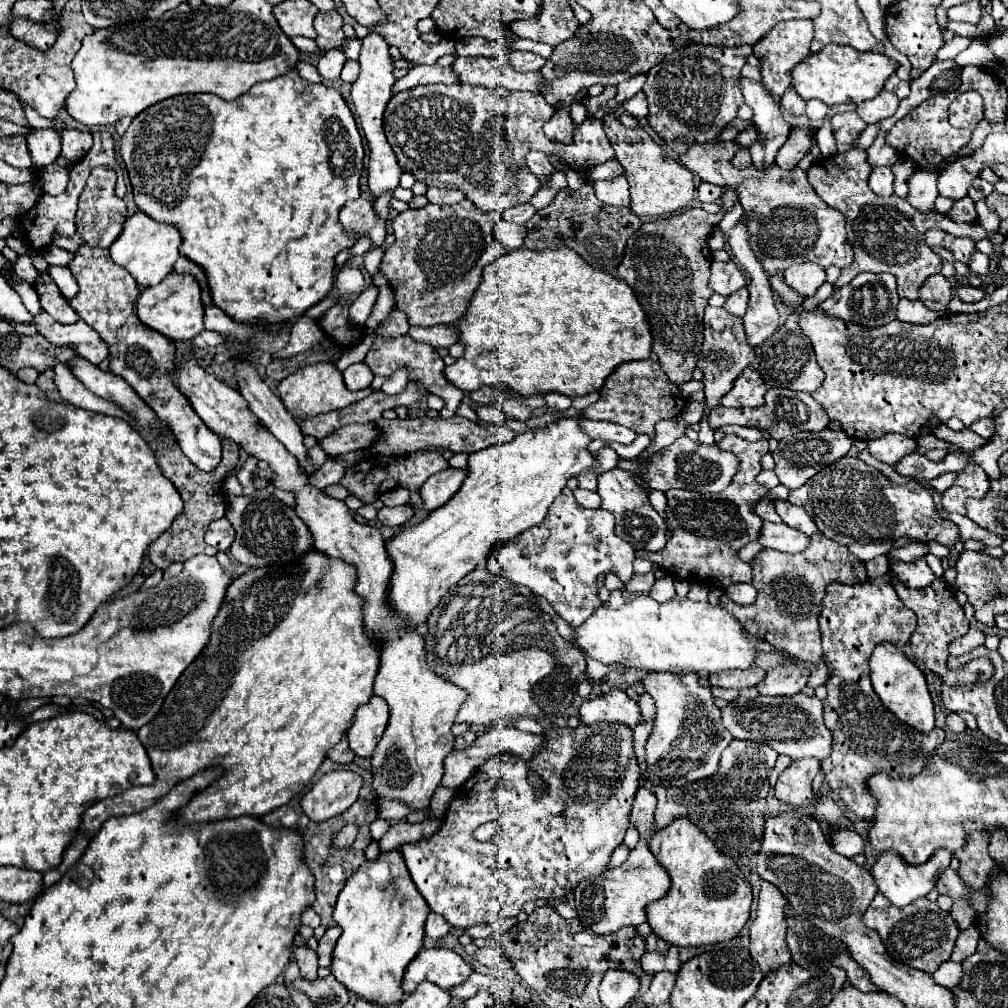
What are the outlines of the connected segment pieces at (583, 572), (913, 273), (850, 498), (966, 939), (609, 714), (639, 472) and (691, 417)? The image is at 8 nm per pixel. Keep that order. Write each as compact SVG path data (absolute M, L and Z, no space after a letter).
M558 496L552 502L550 514L538 526L492 550L488 568L492 574L504 576L514 584L528 586L534 594L546 598L572 628L578 628L602 604L598 598L598 574L616 570L620 578L630 580L634 558L634 548L616 536L610 512L582 508L572 496Z
M856 148L818 161L808 170L808 180L818 192L818 196L830 208L842 212L850 224L850 246L854 250L854 262L842 268L842 274L836 280L834 288L848 284L860 272L890 272L896 276L900 298L916 300L924 280L940 272L928 270L928 244L924 234L930 228L944 230L956 237L968 236L975 242L987 238L987 232L979 224L958 224L938 212L920 212L906 198L876 196L868 188L868 176L870 164L866 162L866 152Z
M844 456L842 460L836 460L834 464L826 466L822 472L812 476L804 486L800 486L798 490L792 490L788 496L788 502L794 506L806 508L806 512L816 522L818 530L824 536L828 536L830 540L836 540L838 544L844 544L844 546L854 544L854 542L870 544L870 542L896 540L902 536L916 538L916 540L936 540L948 548L952 548L960 542L958 526L950 520L942 520L936 514L934 500L932 500L932 494L928 488L920 486L918 482L910 482L910 484L902 484L902 486L892 484L880 470L864 464L860 458Z
M970 926L966 930L960 932L960 938L956 940L956 948L952 954L954 962L964 962L968 956L972 956L976 952L976 944L978 944L980 932L976 926Z
M612 688L608 694L598 694L580 706L580 720L594 722L622 722L634 728L640 722L640 708L622 688Z
M644 456L644 458L634 458L634 460L618 458L618 468L626 470L626 472L632 472L636 484L638 484L646 494L650 494L650 488L648 488L646 482L644 482L644 472L646 472L646 468L648 468L648 462L650 462L648 456Z
M690 402L686 404L684 412L682 412L682 420L686 424L698 424L702 420L702 406L704 404L698 404L698 402Z

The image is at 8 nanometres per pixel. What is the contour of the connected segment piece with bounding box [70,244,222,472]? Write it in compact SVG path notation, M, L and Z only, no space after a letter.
M88 244L76 252L74 260L70 262L70 272L80 286L80 292L70 300L70 306L106 342L112 358L108 372L124 378L134 388L134 392L158 414L158 418L166 422L182 452L196 468L212 472L222 458L220 438L210 432L210 428L206 428L202 420L194 416L194 412L190 412L190 406L186 400L182 400L182 394L174 392L174 386L170 384L170 368L174 368L174 360L164 360L164 336L140 324L135 314L140 290L130 272L118 268L118 264L112 262L108 250L90 248Z

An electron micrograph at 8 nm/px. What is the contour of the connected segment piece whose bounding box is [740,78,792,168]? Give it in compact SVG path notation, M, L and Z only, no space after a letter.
M740 78L740 90L744 94L746 104L754 110L754 124L760 130L760 138L754 146L750 146L752 162L758 168L766 168L774 164L774 156L778 148L788 140L792 132L792 124L788 124L778 108L778 104L768 96L768 92L748 78Z

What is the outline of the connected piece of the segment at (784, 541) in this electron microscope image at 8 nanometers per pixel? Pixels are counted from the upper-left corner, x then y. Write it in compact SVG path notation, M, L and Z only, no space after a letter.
M764 522L760 544L764 544L766 548L774 548L774 550L796 554L796 552L802 552L802 550L808 548L810 538L804 536L802 532L798 532L798 530L788 528L786 524Z

